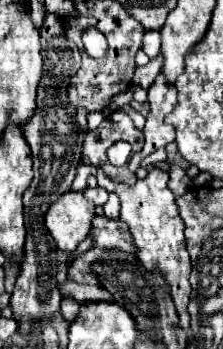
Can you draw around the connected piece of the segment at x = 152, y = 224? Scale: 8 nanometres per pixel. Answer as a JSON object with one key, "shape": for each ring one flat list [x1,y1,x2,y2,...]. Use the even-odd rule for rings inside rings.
{"shape":[[157,168,149,170,149,174,143,180,137,180,133,186,131,184,121,184,111,180,103,170,95,170,95,178,99,186,115,192,121,200,121,220,127,222,131,238,137,248,137,258,141,264,149,270,161,270,169,282,171,296,179,314,179,326,183,330,189,330,189,314,187,314,187,304,189,304,189,272,191,272,191,260,189,252,185,248,185,224,179,216,179,208,175,204,173,192,167,188,169,174,161,172]]}

